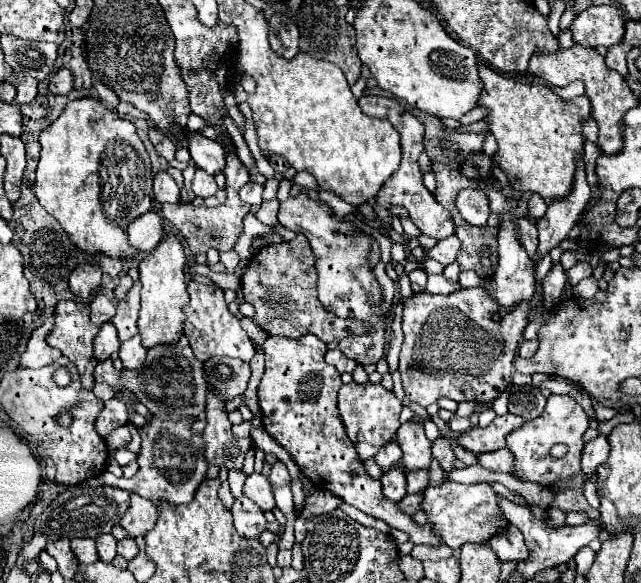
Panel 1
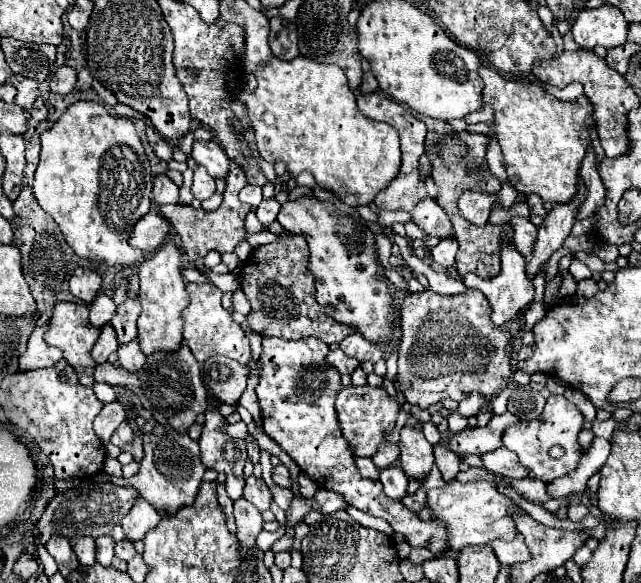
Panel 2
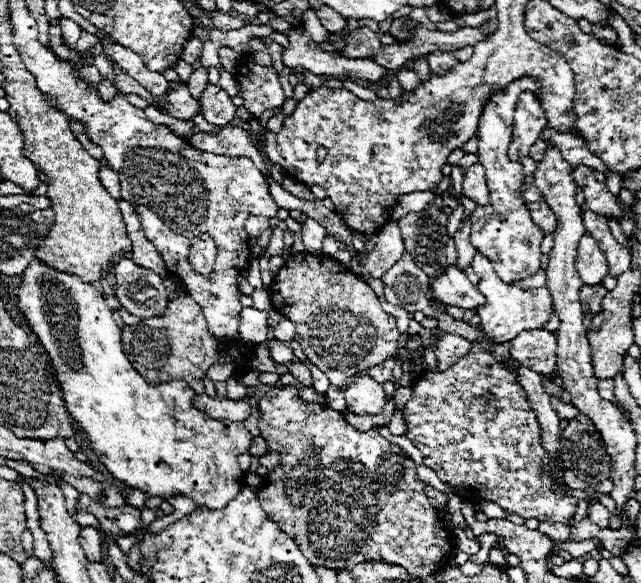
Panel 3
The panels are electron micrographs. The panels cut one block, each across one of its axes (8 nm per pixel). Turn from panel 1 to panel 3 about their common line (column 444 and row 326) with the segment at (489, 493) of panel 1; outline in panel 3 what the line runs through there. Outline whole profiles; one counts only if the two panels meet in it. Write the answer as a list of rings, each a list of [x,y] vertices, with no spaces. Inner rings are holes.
[[[476,254],[472,260],[472,268],[478,274],[480,282],[478,282],[478,290],[482,290],[482,294],[486,294],[488,304],[478,308],[476,314],[482,318],[480,328],[496,342],[496,344],[504,344],[510,342],[512,338],[516,338],[522,330],[540,330],[544,328],[544,324],[550,320],[552,310],[552,296],[548,292],[546,286],[542,288],[534,288],[534,290],[520,290],[512,284],[502,282],[492,264],[488,262],[488,258],[484,258],[482,254]]]

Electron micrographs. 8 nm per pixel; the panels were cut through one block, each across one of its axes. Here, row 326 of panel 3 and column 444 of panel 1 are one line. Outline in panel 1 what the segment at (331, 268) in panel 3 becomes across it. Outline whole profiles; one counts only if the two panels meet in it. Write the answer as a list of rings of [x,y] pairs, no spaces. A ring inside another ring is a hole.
[[[462,288],[448,296],[438,294],[412,294],[404,298],[402,310],[402,330],[404,330],[404,344],[400,352],[400,376],[402,386],[410,402],[420,406],[430,406],[438,398],[446,396],[456,402],[476,400],[478,404],[488,406],[500,392],[510,386],[512,380],[512,364],[516,358],[516,350],[522,342],[522,332],[528,326],[528,314],[532,310],[532,302],[520,304],[514,312],[504,314],[502,322],[492,322],[492,314],[496,312],[496,302],[484,292],[484,288]]]

